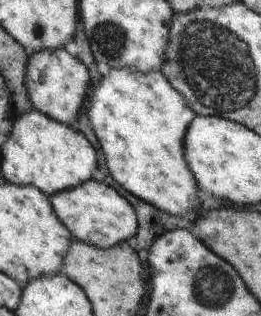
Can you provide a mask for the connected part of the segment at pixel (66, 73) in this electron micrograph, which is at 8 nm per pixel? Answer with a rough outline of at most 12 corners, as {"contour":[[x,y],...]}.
{"contour":[[65,47],[28,56],[36,111],[70,126],[91,85]]}

